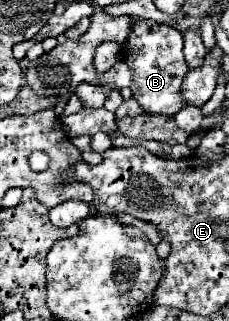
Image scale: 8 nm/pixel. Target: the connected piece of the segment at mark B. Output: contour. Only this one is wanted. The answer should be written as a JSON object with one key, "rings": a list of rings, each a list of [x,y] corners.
{"rings":[[[133,18],[129,28],[131,28],[129,38],[121,52],[133,72],[133,80],[129,86],[133,98],[141,104],[141,108],[147,114],[175,116],[181,108],[187,106],[179,94],[179,86],[185,74],[189,72],[187,62],[183,58],[183,34],[173,26],[157,24],[153,20],[141,20],[141,18]]]}

